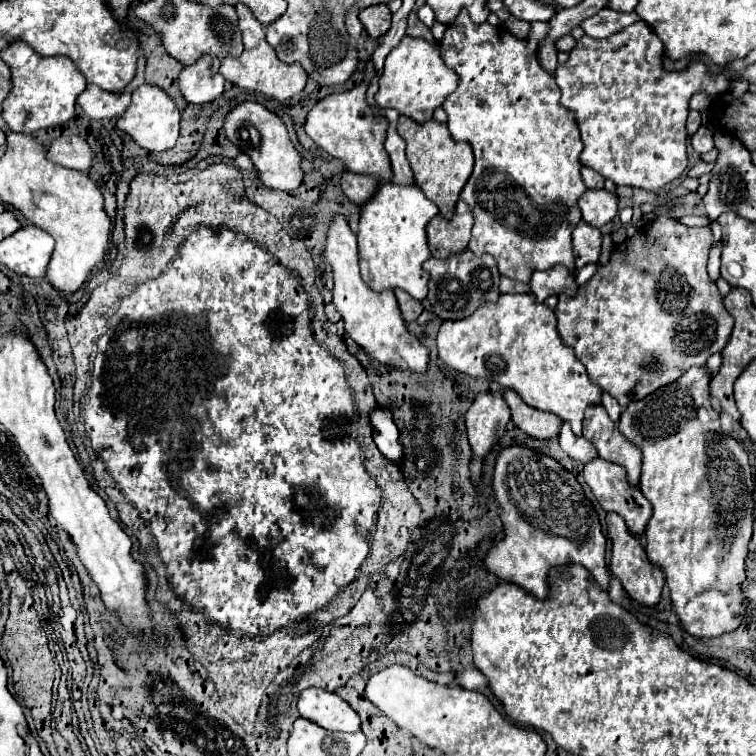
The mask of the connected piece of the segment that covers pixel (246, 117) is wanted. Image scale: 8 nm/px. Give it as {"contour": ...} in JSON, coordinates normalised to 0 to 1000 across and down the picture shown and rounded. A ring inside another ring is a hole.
{"contour":[[[324,134],[313,139],[300,155],[298,155],[298,179],[321,200],[332,208],[337,224],[343,226],[343,237],[348,245],[356,250],[372,250],[372,253],[385,253],[393,250],[401,239],[401,224],[398,224],[398,205],[388,194],[380,168],[356,144],[351,144],[343,136]]]}

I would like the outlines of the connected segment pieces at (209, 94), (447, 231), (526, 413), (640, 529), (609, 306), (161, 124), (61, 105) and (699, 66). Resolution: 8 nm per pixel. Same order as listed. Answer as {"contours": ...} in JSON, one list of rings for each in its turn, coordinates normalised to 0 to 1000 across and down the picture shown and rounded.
{"contours":[[[[271,73],[271,78],[263,78],[255,89],[242,89],[237,115],[250,136],[279,136],[298,120],[298,104],[290,97],[290,83],[292,81]]],[[[612,266],[604,269],[599,290],[589,290],[583,284],[573,287],[565,300],[567,329],[573,340],[591,343],[594,337],[615,332],[623,316],[623,300],[626,300],[626,282]]],[[[671,515],[665,525],[676,541],[679,560],[689,570],[702,575],[705,581],[731,581],[739,575],[745,562],[745,554],[739,549],[700,538],[679,515]]],[[[784,607],[784,612],[774,612],[774,620],[771,620],[771,628],[774,628],[774,636],[776,642],[782,644],[784,655],[790,657],[790,663],[795,665],[795,671],[800,676],[811,676],[816,681],[821,681],[829,692],[829,700],[837,705],[837,708],[848,708],[853,705],[853,697],[864,681],[864,673],[861,673],[861,665],[851,657],[851,652],[840,644],[832,644],[829,642],[829,634],[827,634],[827,620],[816,618],[816,615],[808,615],[806,610],[800,607]]],[[[869,287],[861,298],[851,300],[848,306],[840,308],[840,313],[829,316],[827,321],[821,321],[819,327],[811,329],[808,345],[798,353],[790,356],[790,361],[766,380],[761,393],[750,393],[750,390],[739,390],[739,403],[734,409],[734,419],[737,419],[737,440],[739,446],[758,459],[761,472],[774,483],[782,504],[795,512],[800,520],[806,520],[808,525],[813,525],[819,530],[819,536],[827,541],[835,530],[845,530],[851,525],[856,525],[858,520],[869,517],[872,512],[890,507],[901,493],[906,493],[914,485],[930,485],[935,480],[935,475],[943,467],[956,464],[956,459],[962,456],[967,438],[970,438],[970,419],[959,411],[956,396],[948,385],[948,377],[938,372],[935,364],[935,340],[938,340],[938,329],[940,329],[940,303],[938,300],[906,300],[898,292],[888,290],[888,287]]],[[[187,112],[173,123],[173,139],[155,157],[155,168],[168,176],[181,192],[197,200],[221,200],[234,189],[237,181],[237,144],[216,118]]],[[[17,57],[4,67],[4,81],[12,86],[17,102],[17,118],[4,134],[4,157],[17,173],[46,176],[52,171],[83,165],[99,155],[99,136],[112,120],[115,107],[91,75],[54,78],[44,65],[33,62],[33,57]]],[[[851,28],[832,33],[829,38],[803,49],[784,52],[771,46],[761,65],[753,70],[753,81],[739,86],[734,107],[742,118],[739,139],[750,147],[761,149],[763,168],[771,184],[769,216],[800,237],[808,237],[813,245],[845,247],[861,255],[874,253],[880,245],[903,231],[911,221],[909,210],[909,149],[911,131],[919,120],[933,115],[938,128],[948,128],[964,118],[964,107],[959,99],[938,99],[927,81],[917,81],[906,94],[882,97],[874,86],[874,52],[861,41],[861,36]]]]}

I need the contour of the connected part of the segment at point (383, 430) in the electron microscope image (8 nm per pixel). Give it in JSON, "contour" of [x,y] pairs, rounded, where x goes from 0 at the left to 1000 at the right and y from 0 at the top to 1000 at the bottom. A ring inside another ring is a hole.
{"contour":[[[499,536],[491,544],[491,562],[493,562],[493,581],[501,591],[501,597],[512,604],[520,607],[520,612],[530,612],[530,589],[528,589],[528,570],[525,562],[520,560],[520,549],[515,538]]]}

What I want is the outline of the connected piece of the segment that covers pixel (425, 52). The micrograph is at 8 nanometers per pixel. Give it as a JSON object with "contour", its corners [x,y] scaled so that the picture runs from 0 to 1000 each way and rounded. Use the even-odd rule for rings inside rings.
{"contour":[[[536,46],[528,62],[522,62],[509,78],[509,94],[501,104],[501,120],[496,123],[496,134],[504,144],[522,144],[530,152],[549,157],[552,163],[562,163],[573,157],[573,147],[583,142],[602,118],[604,97],[586,83],[581,65],[562,52]]]}

